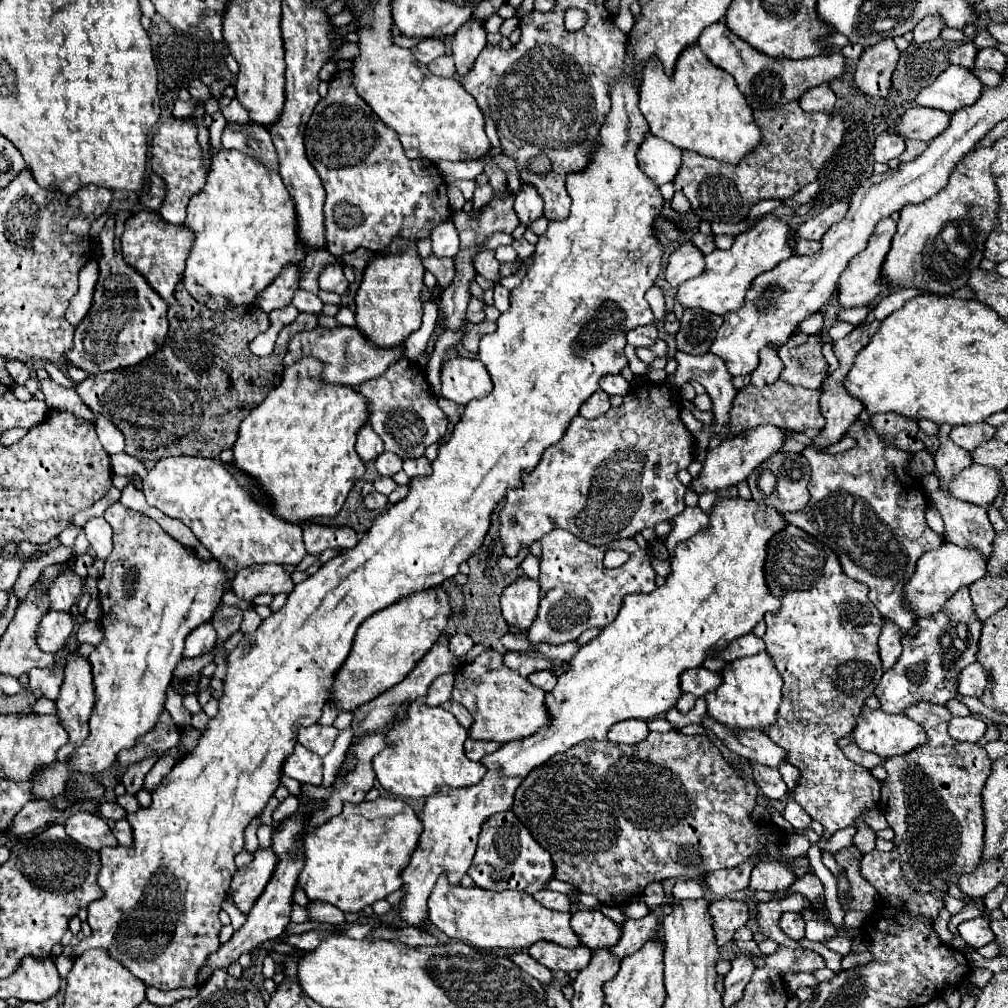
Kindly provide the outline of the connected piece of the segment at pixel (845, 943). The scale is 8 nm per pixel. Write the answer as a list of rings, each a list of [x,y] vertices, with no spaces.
[[[836,937],[836,939],[830,939],[824,943],[828,949],[840,953],[840,955],[848,955],[850,953],[850,947],[852,947],[852,941],[848,937]]]

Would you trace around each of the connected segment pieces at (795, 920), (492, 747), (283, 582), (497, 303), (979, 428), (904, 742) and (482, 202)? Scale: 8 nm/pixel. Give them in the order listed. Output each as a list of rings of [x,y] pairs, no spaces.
[[[785,912],[779,920],[779,926],[790,939],[798,941],[804,937],[804,917],[800,912]]]
[[[466,739],[466,743],[464,743],[464,753],[468,755],[470,761],[480,761],[484,755],[498,751],[498,747],[500,747],[500,743],[488,743],[488,741],[472,741],[472,739]]]
[[[260,565],[260,567],[246,567],[236,575],[232,581],[232,591],[246,599],[248,603],[254,599],[258,593],[292,593],[294,583],[290,573],[282,565]]]
[[[496,285],[494,287],[494,307],[498,311],[506,311],[508,309],[508,297],[510,297],[510,291],[502,285]]]
[[[976,423],[976,425],[968,425],[968,427],[954,427],[950,431],[950,439],[966,451],[974,451],[982,441],[992,439],[994,431],[996,429],[988,423]]]
[[[864,709],[856,717],[856,725],[852,731],[854,743],[870,753],[880,755],[882,759],[904,755],[918,745],[926,743],[924,729],[918,727],[904,713],[884,713]]]
[[[486,183],[486,185],[478,185],[476,191],[474,191],[474,199],[472,199],[472,213],[476,213],[478,209],[486,207],[488,201],[490,201],[492,197],[494,197],[494,193],[492,193],[490,183]]]

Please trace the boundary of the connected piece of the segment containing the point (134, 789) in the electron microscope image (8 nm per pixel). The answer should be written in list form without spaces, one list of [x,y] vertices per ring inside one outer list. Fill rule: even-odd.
[[[144,759],[144,761],[132,765],[132,767],[124,773],[122,783],[124,783],[128,795],[136,795],[136,793],[142,789],[144,777],[146,777],[146,773],[154,767],[154,763],[156,763],[156,759]]]

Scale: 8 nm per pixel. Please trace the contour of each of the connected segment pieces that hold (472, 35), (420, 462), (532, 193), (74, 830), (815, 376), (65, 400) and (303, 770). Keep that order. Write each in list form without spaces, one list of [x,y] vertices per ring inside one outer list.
[[[468,21],[464,27],[460,27],[452,41],[452,57],[456,63],[456,77],[464,77],[480,51],[486,45],[486,33],[482,29],[482,21]]]
[[[420,457],[420,459],[406,459],[404,461],[404,471],[410,479],[428,477],[432,473],[432,467],[430,467],[430,461],[426,457]]]
[[[522,185],[520,193],[516,195],[516,201],[514,201],[514,211],[520,219],[522,225],[530,227],[532,221],[536,221],[538,217],[542,217],[544,209],[542,209],[542,199],[540,199],[540,193],[536,191],[536,187],[532,185]]]
[[[74,813],[66,819],[66,833],[80,845],[88,847],[88,849],[94,849],[94,851],[100,851],[102,847],[114,847],[118,845],[116,843],[116,837],[112,835],[108,823],[98,817],[98,815],[92,815],[92,813]]]
[[[798,333],[780,347],[778,355],[784,361],[784,371],[780,377],[786,383],[818,389],[822,379],[828,375],[828,361],[820,351],[818,335]]]
[[[52,379],[40,381],[40,389],[46,395],[46,405],[50,409],[54,407],[54,409],[72,413],[84,421],[95,424],[94,414],[84,403],[80,403],[80,397],[76,395],[74,389],[62,387],[62,385],[54,383]]]
[[[300,743],[296,745],[294,753],[284,763],[284,773],[288,777],[298,779],[300,783],[320,785],[322,783],[322,757],[308,751]]]

